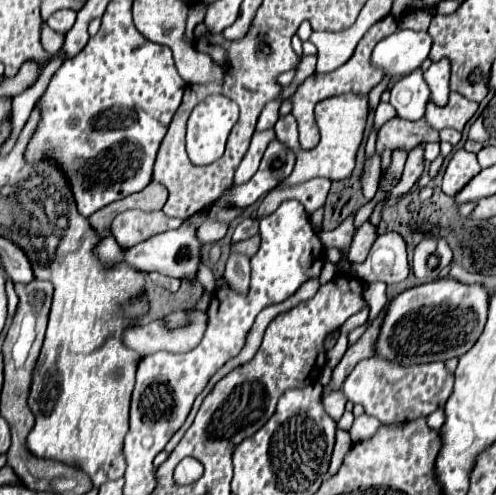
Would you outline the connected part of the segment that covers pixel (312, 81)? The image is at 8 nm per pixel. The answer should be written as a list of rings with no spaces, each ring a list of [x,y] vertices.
[[[383,18],[381,22],[373,24],[373,26],[369,28],[369,32],[359,40],[359,44],[357,44],[353,56],[349,58],[349,62],[345,62],[339,70],[333,70],[333,72],[329,72],[329,74],[313,74],[313,76],[309,76],[303,84],[297,86],[295,94],[289,96],[289,102],[293,104],[293,116],[295,116],[297,124],[299,124],[299,142],[301,142],[303,148],[313,148],[313,146],[317,146],[317,142],[319,142],[319,130],[317,130],[317,124],[315,124],[315,118],[313,118],[313,106],[315,106],[319,100],[329,98],[329,96],[337,96],[337,94],[349,94],[349,92],[365,96],[365,94],[369,94],[371,88],[375,88],[375,86],[383,80],[381,70],[375,70],[375,68],[369,64],[369,58],[371,58],[373,46],[375,46],[379,40],[383,40],[385,36],[393,34],[393,30],[397,30],[397,20],[395,20],[395,18]]]

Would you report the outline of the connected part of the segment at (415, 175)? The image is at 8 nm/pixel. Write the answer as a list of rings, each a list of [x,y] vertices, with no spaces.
[[[424,144],[418,145],[415,150],[409,152],[409,156],[407,156],[407,166],[405,166],[405,170],[403,170],[401,182],[387,194],[387,198],[391,198],[391,196],[401,196],[401,194],[405,194],[405,192],[409,192],[409,190],[413,188],[413,184],[419,180],[419,176],[421,176],[423,170],[425,170],[423,154]]]

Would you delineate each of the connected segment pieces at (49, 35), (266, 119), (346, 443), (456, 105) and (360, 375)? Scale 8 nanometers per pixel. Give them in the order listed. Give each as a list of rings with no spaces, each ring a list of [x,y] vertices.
[[[45,26],[43,32],[41,32],[41,42],[43,42],[47,52],[57,52],[61,48],[61,44],[63,44],[63,36],[55,34],[49,26]]]
[[[275,100],[275,102],[269,102],[269,104],[265,106],[265,110],[261,112],[259,122],[257,122],[257,130],[273,128],[275,122],[277,122],[277,118],[279,118],[279,102]]]
[[[337,430],[337,440],[335,440],[335,450],[333,450],[333,458],[331,458],[331,466],[329,466],[329,476],[333,476],[333,472],[337,472],[341,468],[341,462],[345,458],[345,454],[349,452],[349,446],[353,446],[351,442],[351,434],[347,430]]]
[[[451,92],[447,106],[433,106],[433,102],[427,104],[425,120],[437,132],[443,130],[443,128],[463,130],[463,126],[467,124],[467,120],[475,114],[477,106],[479,106],[477,102],[471,102],[465,96],[461,96],[457,92]]]
[[[371,356],[359,362],[353,372],[345,378],[341,392],[347,400],[361,404],[369,416],[375,416],[383,424],[397,424],[423,418],[443,406],[453,390],[453,374],[449,374],[443,362],[399,366],[385,362],[379,356]]]

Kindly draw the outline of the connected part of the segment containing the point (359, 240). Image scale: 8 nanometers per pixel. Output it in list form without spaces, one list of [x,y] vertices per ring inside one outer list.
[[[369,220],[363,226],[359,226],[359,230],[353,236],[351,250],[347,254],[349,262],[363,262],[367,258],[367,254],[369,254],[369,250],[371,250],[377,236],[379,236],[377,226],[373,226]]]

